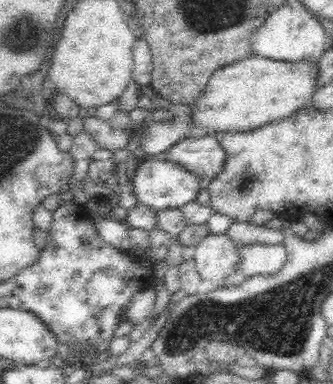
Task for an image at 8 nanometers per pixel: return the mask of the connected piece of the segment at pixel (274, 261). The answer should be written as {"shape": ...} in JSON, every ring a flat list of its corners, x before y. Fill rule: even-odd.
{"shape":[[283,242,242,245,240,250,244,254,244,263,240,265,243,277,275,274,284,265,287,258,287,249]]}

